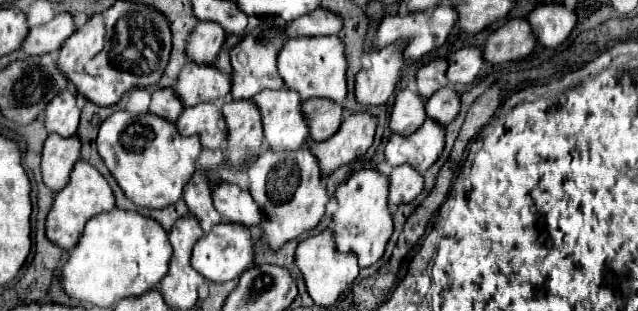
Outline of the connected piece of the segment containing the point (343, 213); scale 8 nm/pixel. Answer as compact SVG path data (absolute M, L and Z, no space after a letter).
M362 169L352 173L346 181L342 181L336 189L336 201L338 211L334 213L334 235L336 235L336 247L342 253L354 251L358 255L360 267L368 267L376 263L384 247L392 235L392 211L388 203L388 175L380 173L378 169Z

